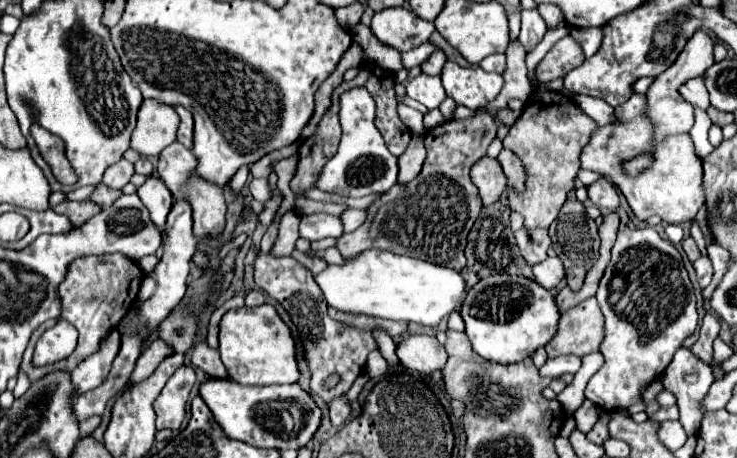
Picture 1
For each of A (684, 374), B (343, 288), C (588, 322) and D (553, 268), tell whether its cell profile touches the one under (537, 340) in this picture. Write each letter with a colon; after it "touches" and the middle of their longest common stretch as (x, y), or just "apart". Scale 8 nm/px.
A: apart
B: touches (462, 301)
C: touches (555, 331)
D: touches (542, 286)

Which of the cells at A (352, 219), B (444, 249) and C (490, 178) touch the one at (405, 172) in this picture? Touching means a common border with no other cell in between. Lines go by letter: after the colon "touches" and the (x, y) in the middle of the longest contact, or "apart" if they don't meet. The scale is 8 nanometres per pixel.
A: apart
B: touches (422, 165)
C: apart

